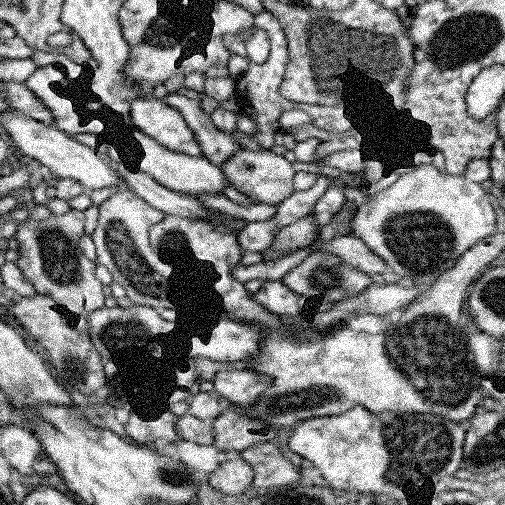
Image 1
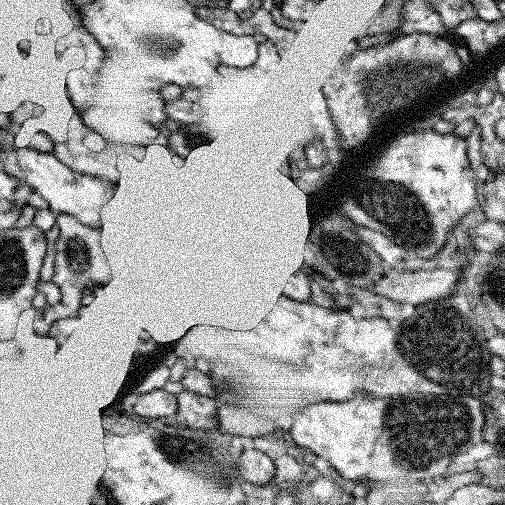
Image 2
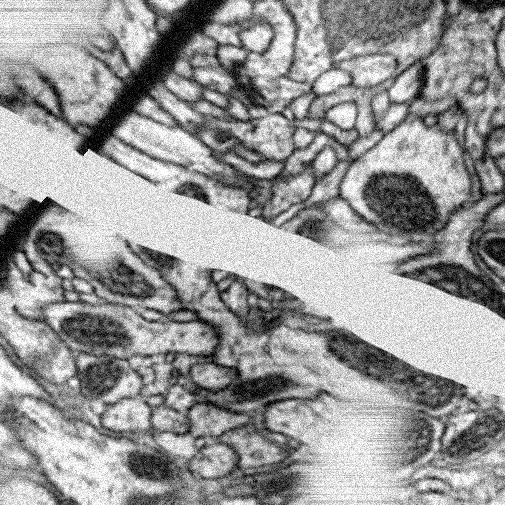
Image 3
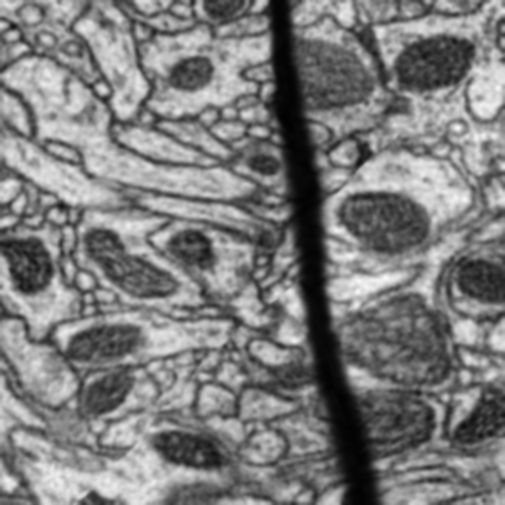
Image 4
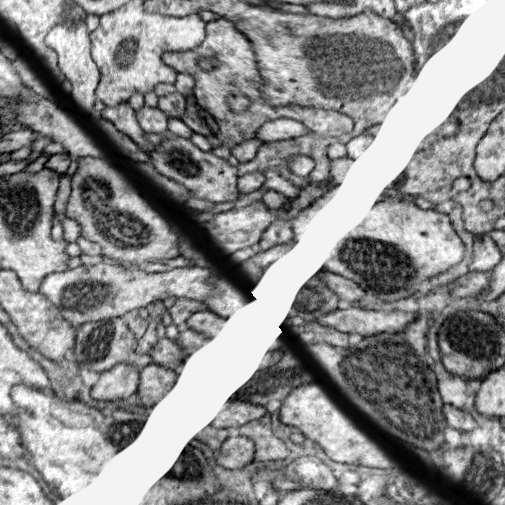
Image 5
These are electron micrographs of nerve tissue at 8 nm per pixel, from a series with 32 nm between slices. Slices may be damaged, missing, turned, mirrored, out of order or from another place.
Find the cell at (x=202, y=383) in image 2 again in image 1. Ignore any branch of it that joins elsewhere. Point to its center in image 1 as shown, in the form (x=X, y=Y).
(x=204, y=406)

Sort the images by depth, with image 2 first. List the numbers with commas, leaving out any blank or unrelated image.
2, 5, 4, 3, 1

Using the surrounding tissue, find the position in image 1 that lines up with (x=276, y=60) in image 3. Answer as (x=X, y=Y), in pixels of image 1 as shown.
(x=269, y=74)

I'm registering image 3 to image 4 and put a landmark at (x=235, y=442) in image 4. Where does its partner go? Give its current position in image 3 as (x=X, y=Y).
(x=187, y=458)

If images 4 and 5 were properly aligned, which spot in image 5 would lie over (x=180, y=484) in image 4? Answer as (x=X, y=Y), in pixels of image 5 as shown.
(x=163, y=496)

